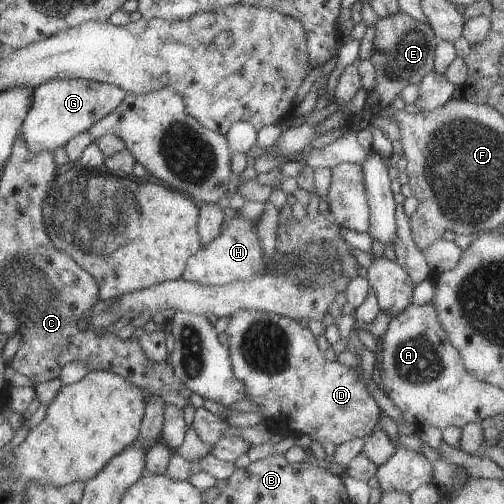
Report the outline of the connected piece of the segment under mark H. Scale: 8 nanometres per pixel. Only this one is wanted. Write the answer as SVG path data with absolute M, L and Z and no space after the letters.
M237 214L229 223L224 223L221 234L187 261L181 280L198 285L228 285L263 273L268 266L264 263L256 223L241 220Z

